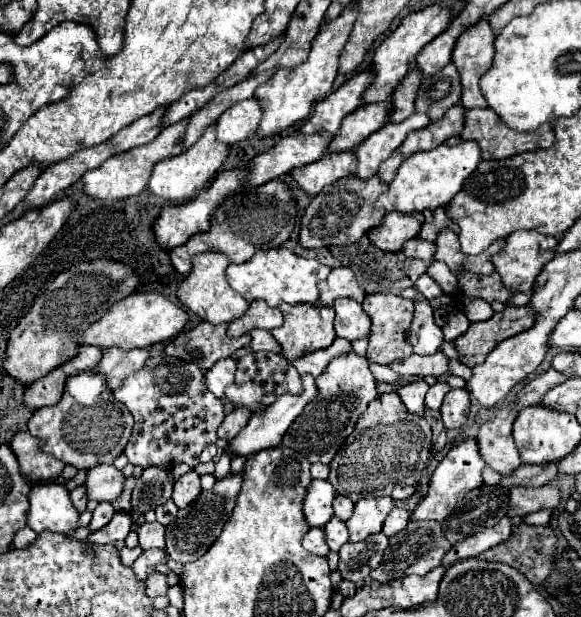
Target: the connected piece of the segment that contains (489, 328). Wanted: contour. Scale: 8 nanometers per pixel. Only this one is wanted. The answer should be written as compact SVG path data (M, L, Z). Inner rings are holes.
M508 304L502 312L494 314L490 320L470 324L470 328L458 340L454 340L460 360L470 368L482 364L486 354L496 344L528 330L528 326L532 326L534 320L536 312L528 304L526 306Z

